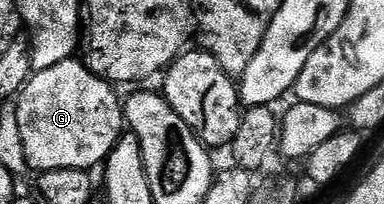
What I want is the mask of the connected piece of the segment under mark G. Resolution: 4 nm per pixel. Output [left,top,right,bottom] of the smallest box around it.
[16,58,123,173]

